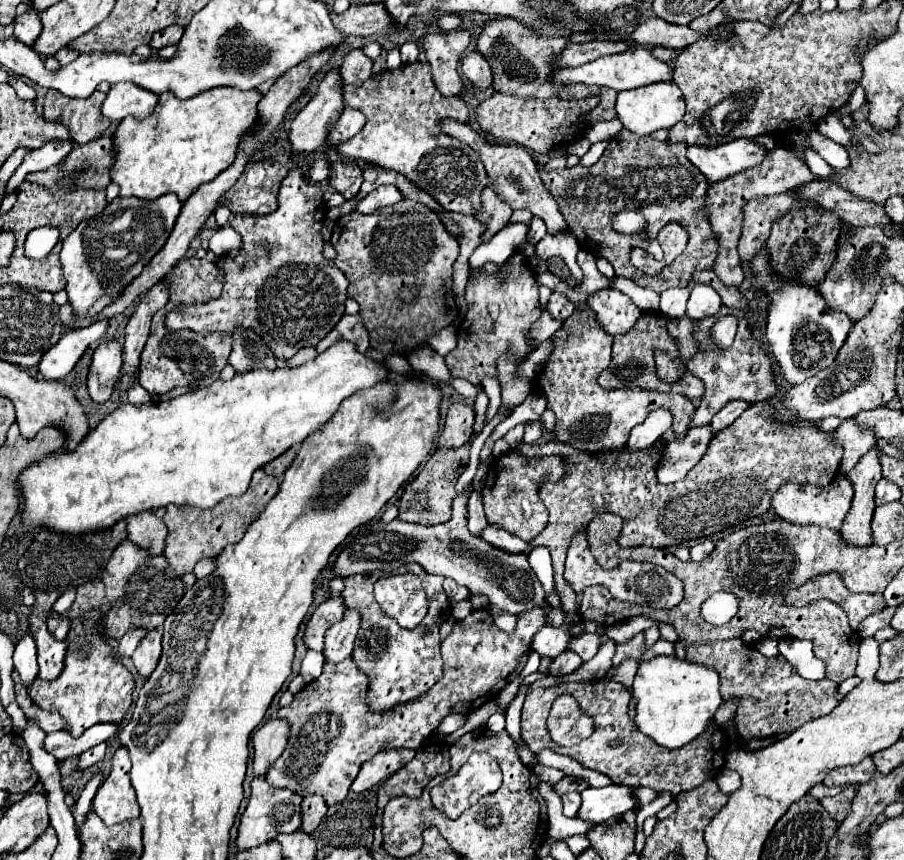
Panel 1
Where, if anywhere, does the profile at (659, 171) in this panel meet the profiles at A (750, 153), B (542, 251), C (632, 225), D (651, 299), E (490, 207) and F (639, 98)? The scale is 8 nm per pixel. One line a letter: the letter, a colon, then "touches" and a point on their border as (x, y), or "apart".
A: touches (696, 166)
B: touches (575, 236)
C: touches (620, 212)
D: touches (638, 284)
E: apart
F: touches (635, 133)

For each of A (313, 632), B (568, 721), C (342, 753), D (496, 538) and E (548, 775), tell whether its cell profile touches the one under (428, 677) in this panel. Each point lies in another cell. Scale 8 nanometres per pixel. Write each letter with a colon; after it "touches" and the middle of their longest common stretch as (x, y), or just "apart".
A: touches (342, 600)
B: apart
C: touches (368, 690)
D: apart
E: apart

